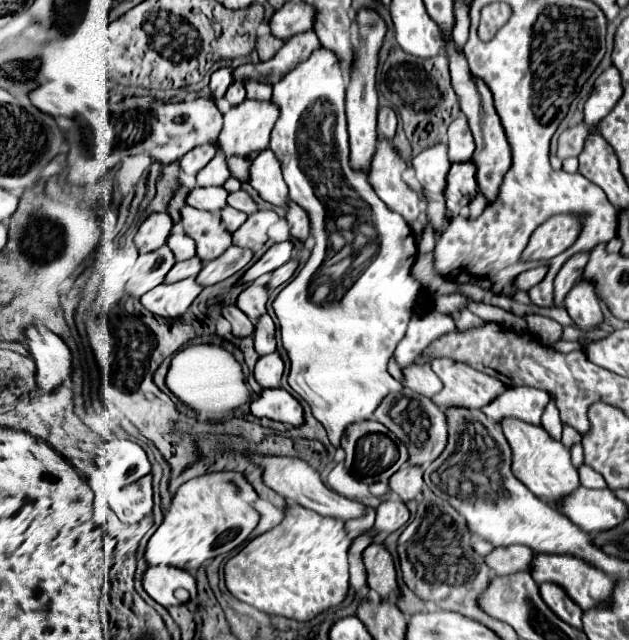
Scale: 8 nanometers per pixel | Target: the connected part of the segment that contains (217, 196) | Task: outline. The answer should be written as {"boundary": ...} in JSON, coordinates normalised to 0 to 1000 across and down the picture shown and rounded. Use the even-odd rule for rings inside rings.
{"boundary":[[[307,292],[294,311],[297,320],[335,333],[348,333],[361,317],[361,298],[355,292]]]}

